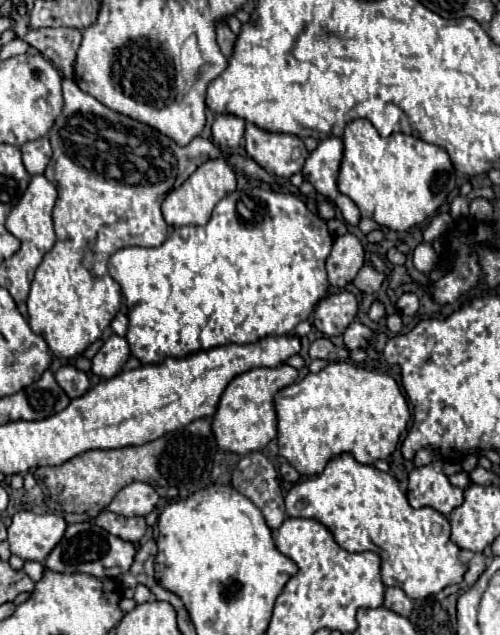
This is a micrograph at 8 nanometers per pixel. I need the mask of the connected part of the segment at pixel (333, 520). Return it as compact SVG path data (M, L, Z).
M340 454L320 476L296 482L286 494L286 514L316 518L348 552L374 550L382 558L382 582L402 588L410 598L436 594L448 584L460 582L466 572L466 564L458 560L460 548L450 542L450 522L434 508L414 510L394 476L356 462L352 454Z

